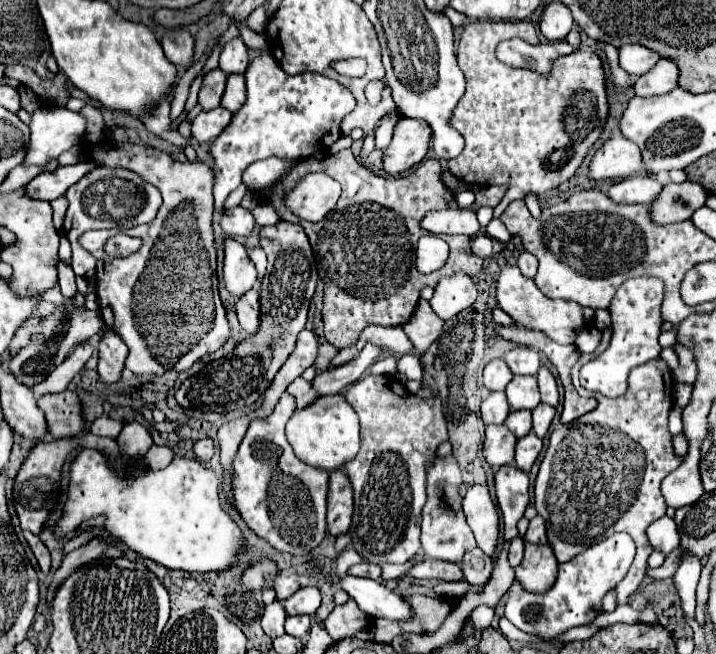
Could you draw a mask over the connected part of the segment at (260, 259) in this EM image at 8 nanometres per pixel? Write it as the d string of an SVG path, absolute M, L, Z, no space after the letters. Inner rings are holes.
M248 247L248 257L252 259L252 263L258 269L258 279L262 279L264 271L266 271L266 255L264 255L264 251L260 247Z

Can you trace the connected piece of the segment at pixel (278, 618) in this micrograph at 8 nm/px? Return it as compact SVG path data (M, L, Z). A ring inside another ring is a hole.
M274 601L270 605L266 605L264 615L262 615L262 629L268 637L280 637L284 635L284 621L286 621L286 609L282 605L282 601Z

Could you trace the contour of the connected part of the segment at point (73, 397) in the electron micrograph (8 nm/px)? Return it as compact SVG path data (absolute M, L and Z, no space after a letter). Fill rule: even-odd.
M70 389L62 393L50 393L42 395L38 399L38 407L46 415L48 423L48 433L58 439L58 437L74 437L76 433L82 431L82 413L80 413L80 401L78 395Z

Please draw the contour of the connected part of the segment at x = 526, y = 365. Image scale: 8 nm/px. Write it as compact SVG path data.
M514 347L506 353L506 363L514 375L536 375L540 367L540 355L530 347Z

